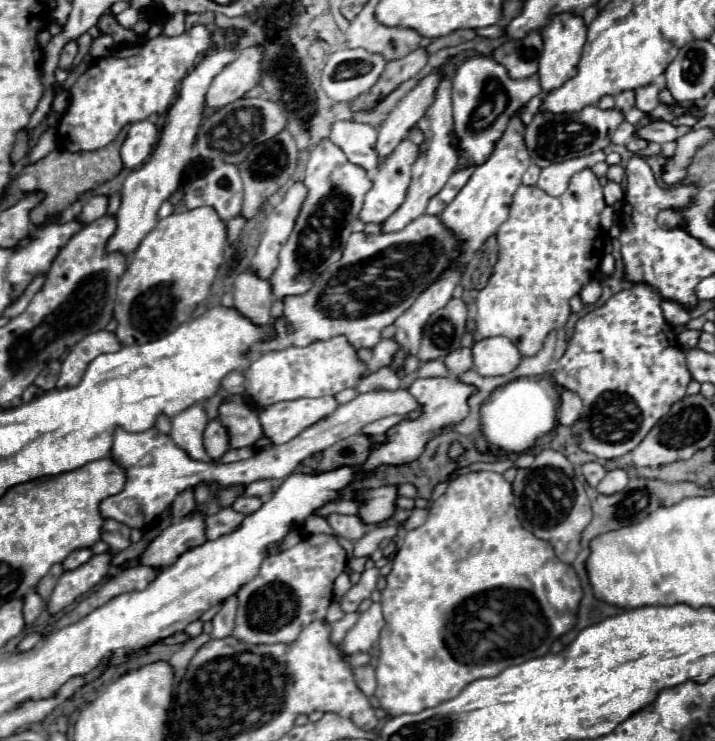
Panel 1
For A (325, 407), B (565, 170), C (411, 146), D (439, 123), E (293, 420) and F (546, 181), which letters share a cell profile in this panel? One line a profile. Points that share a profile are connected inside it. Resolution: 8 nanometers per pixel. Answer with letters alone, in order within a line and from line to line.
A E
B F
C
D

